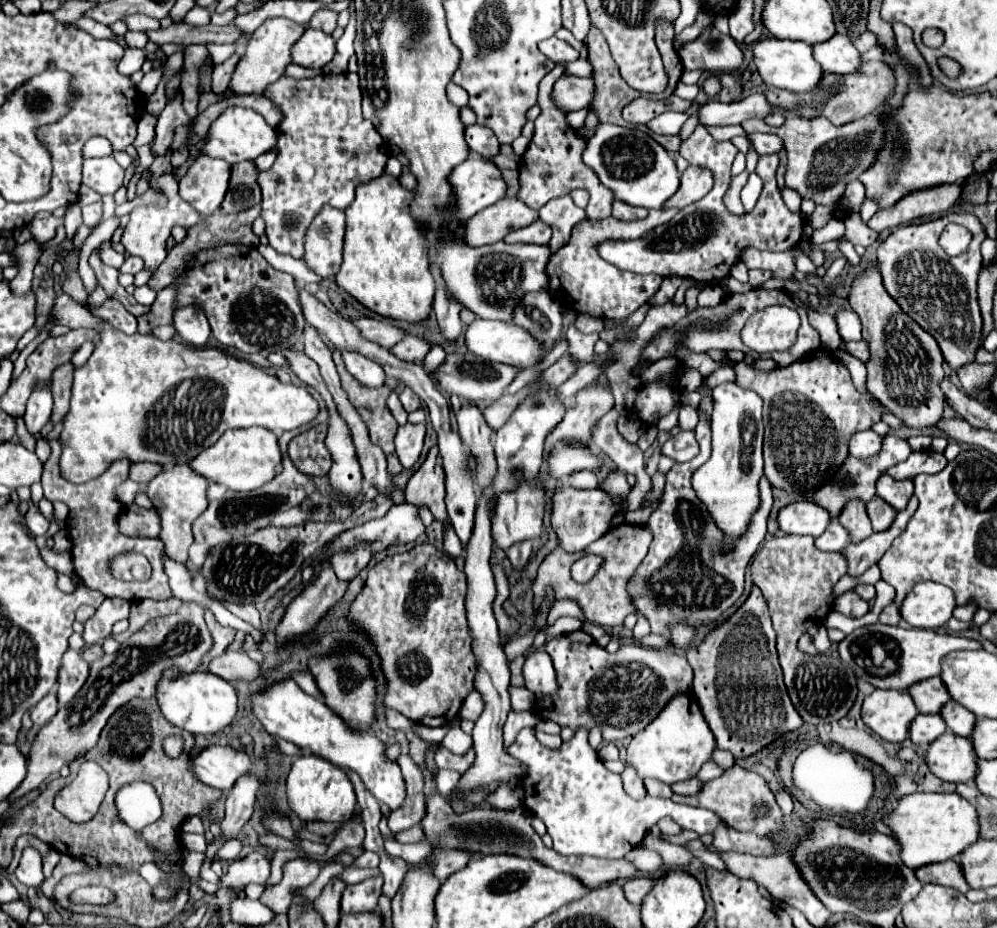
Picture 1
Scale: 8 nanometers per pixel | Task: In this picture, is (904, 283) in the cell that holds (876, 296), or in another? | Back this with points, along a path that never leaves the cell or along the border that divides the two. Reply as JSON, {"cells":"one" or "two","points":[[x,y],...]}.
{"cells":"two","points":[[876,268],[881,274],[887,293],[895,299],[897,305],[915,323],[918,323],[929,335],[935,338],[942,354]]}

